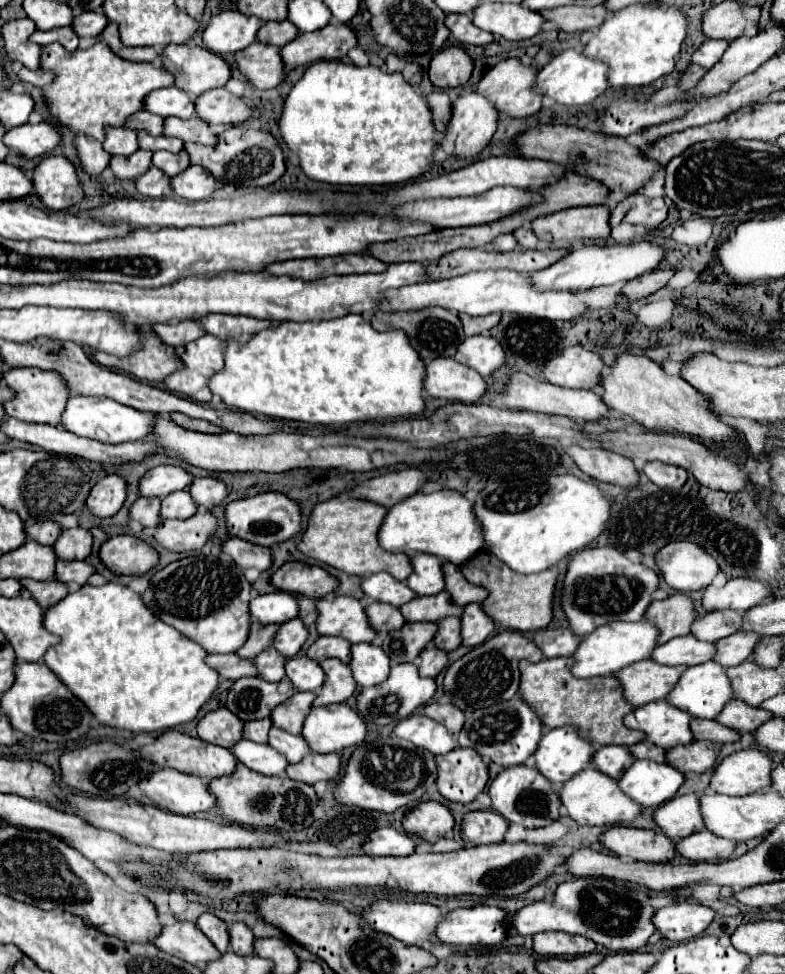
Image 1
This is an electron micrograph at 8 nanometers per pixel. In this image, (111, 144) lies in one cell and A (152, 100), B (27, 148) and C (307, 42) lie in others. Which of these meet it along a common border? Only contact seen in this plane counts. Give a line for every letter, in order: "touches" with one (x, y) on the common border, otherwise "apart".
A: apart
B: apart
C: apart

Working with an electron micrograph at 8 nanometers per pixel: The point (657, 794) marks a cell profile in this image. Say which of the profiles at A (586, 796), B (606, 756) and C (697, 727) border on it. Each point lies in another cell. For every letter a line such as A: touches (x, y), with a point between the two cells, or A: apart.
A: touches (628, 795)
B: touches (626, 768)
C: apart

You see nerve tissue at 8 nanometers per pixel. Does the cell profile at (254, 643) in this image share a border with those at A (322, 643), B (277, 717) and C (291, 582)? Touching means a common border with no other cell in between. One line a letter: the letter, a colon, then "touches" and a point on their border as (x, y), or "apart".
A: apart
B: apart
C: apart

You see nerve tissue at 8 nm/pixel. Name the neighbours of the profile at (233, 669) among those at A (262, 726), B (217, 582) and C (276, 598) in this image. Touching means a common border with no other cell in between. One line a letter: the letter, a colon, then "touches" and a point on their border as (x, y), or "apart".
A: apart
B: touches (221, 653)
C: apart

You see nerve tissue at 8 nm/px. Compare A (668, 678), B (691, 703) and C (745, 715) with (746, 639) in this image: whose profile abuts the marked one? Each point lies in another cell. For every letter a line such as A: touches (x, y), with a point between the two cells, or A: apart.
A: apart
B: touches (719, 664)
C: apart

